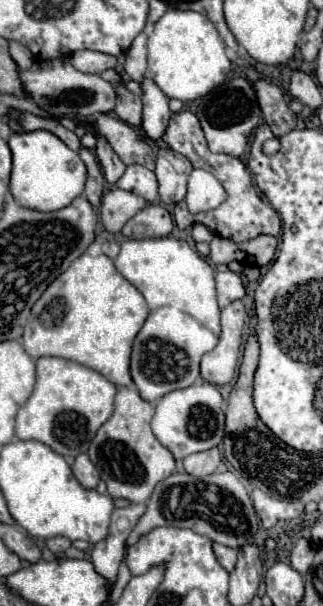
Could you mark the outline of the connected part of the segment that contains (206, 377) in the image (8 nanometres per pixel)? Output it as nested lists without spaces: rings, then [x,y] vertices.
[[[235,300],[233,304],[221,310],[221,338],[219,344],[201,358],[196,386],[203,382],[223,386],[233,380],[233,374],[237,370],[239,348],[243,342],[243,324],[245,308],[241,300]]]

